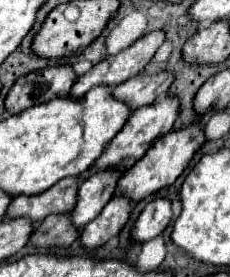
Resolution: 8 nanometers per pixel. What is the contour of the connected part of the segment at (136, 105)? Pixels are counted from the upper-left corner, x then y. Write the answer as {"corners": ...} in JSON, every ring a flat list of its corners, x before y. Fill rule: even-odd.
{"corners":[[162,71,158,75,138,75,114,87,112,97,118,101,124,101,124,105,130,111,136,111,144,105,154,103,158,97,162,97,168,91,172,81,174,77,168,71]]}

